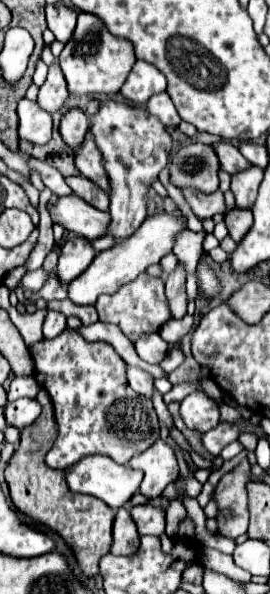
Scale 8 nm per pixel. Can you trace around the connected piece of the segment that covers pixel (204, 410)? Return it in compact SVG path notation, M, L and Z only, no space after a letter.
M196 390L182 400L180 414L190 430L208 432L220 424L218 404L212 398L208 398L202 390Z

